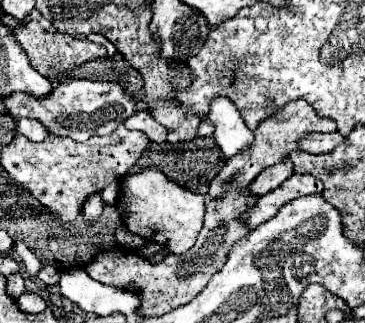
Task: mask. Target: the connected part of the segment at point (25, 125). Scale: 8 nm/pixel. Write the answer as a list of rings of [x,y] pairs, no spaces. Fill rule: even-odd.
[[[24,118],[24,120],[16,122],[16,134],[22,134],[32,142],[40,142],[48,136],[48,130],[44,130],[44,126],[40,126],[40,122]]]

